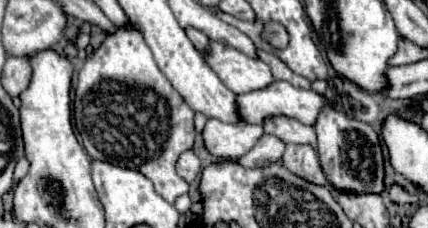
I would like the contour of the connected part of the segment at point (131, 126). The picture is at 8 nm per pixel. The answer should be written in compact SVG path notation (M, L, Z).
M128 23L126 27L118 27L114 33L108 33L102 45L86 59L84 67L80 69L74 95L74 123L92 159L140 171L154 183L156 193L168 203L174 203L180 195L188 193L188 183L176 173L174 165L182 151L192 149L192 139L196 133L194 111L172 87L168 77L158 69L142 31L132 23Z

